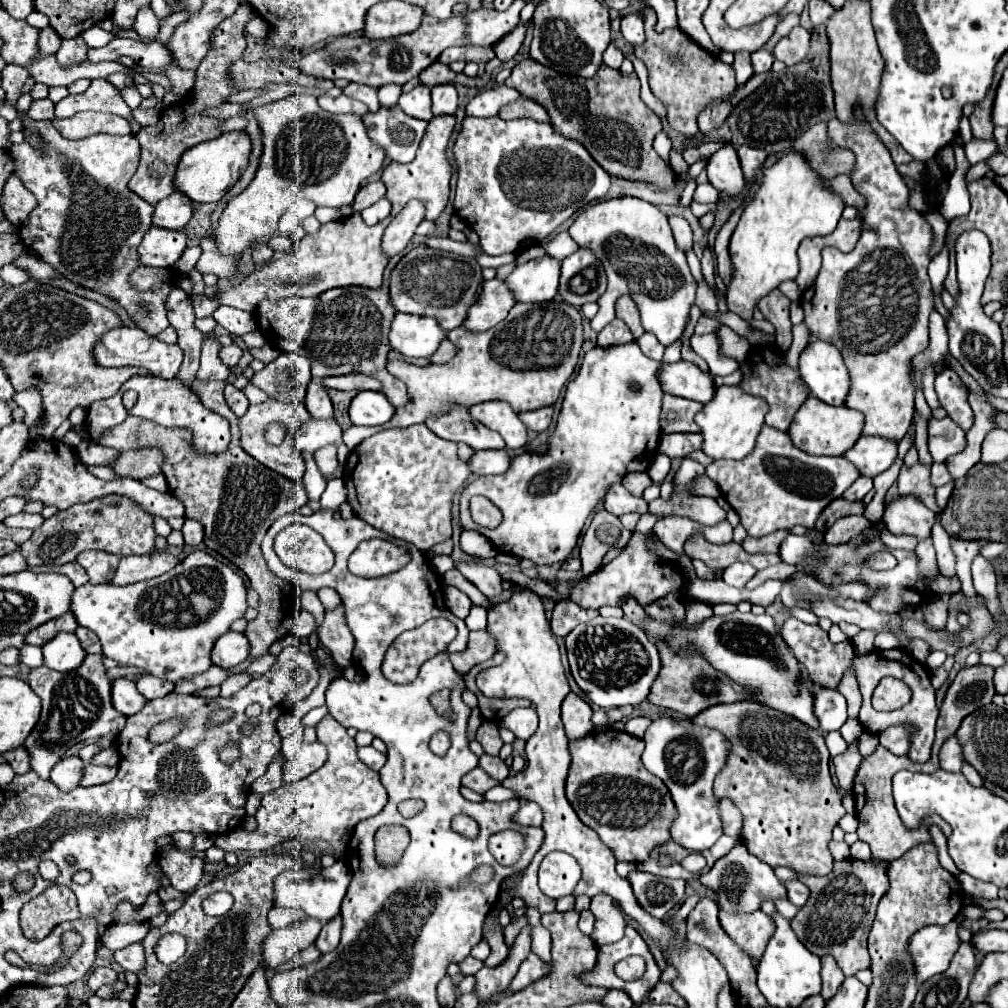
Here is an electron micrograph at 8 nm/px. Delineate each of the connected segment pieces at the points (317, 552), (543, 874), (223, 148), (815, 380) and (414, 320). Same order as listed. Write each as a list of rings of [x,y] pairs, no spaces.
[[[305,524],[287,526],[275,536],[273,548],[285,566],[303,574],[323,574],[333,566],[333,552],[325,540]]]
[[[549,854],[539,868],[539,888],[549,898],[561,898],[575,890],[581,878],[579,864],[569,854]]]
[[[229,132],[221,134],[219,138],[207,140],[189,148],[183,158],[179,160],[177,174],[173,178],[173,186],[177,192],[185,194],[193,202],[219,202],[225,192],[239,180],[241,172],[247,168],[247,160],[251,154],[251,142],[243,132]]]
[[[821,340],[807,344],[799,356],[799,374],[813,396],[831,406],[843,406],[849,392],[849,372],[833,344]]]
[[[397,312],[389,330],[389,344],[391,350],[399,352],[401,356],[427,358],[437,350],[441,338],[445,336],[447,332],[441,332],[441,326],[437,326],[435,318]]]

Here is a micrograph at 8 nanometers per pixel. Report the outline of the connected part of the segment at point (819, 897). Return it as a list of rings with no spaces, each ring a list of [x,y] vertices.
[[[841,860],[833,864],[831,874],[797,874],[797,878],[811,890],[809,900],[791,920],[791,928],[803,946],[815,956],[833,956],[845,976],[855,976],[859,970],[871,966],[867,952],[867,934],[875,920],[875,910],[879,898],[887,892],[889,880],[885,874],[885,864],[873,866],[863,860]]]

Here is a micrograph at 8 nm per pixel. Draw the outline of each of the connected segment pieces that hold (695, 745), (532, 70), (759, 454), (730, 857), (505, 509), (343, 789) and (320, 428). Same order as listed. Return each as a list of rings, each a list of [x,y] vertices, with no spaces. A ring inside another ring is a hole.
[[[659,718],[647,728],[643,740],[647,744],[641,756],[645,768],[665,782],[679,810],[679,816],[671,826],[671,838],[693,852],[711,848],[723,834],[719,800],[713,794],[713,780],[725,764],[729,750],[727,738],[723,738],[723,734],[717,730],[699,726],[689,730],[671,718]]]
[[[527,58],[513,68],[505,84],[521,92],[521,96],[539,102],[547,110],[555,130],[585,144],[589,154],[607,170],[607,174],[645,182],[657,190],[669,190],[675,184],[669,164],[653,150],[653,138],[663,126],[659,116],[641,100],[641,86],[635,72],[627,76],[621,70],[601,64],[593,78],[581,78],[559,74],[557,70]]]
[[[763,426],[753,454],[743,460],[713,460],[705,474],[715,480],[725,500],[741,518],[741,526],[749,536],[761,538],[777,530],[787,530],[797,524],[813,528],[817,514],[835,498],[839,498],[857,478],[857,470],[843,456],[811,456],[795,448],[787,432]]]
[[[737,842],[731,852],[715,862],[715,866],[707,872],[701,874],[699,880],[713,888],[717,892],[717,904],[719,908],[725,910],[741,910],[741,912],[753,912],[759,910],[759,904],[763,898],[767,900],[777,900],[777,898],[787,898],[783,882],[775,876],[773,868],[761,860],[757,860],[749,850],[743,846],[743,842]]]
[[[629,342],[629,344],[623,344],[623,346],[609,346],[609,348],[595,346],[593,350],[589,350],[589,352],[585,354],[585,358],[583,358],[583,364],[581,364],[577,376],[567,384],[567,392],[565,392],[565,398],[563,398],[563,408],[561,408],[561,414],[559,414],[559,422],[557,422],[557,428],[555,428],[553,436],[549,438],[549,450],[547,450],[545,454],[527,454],[527,452],[525,452],[525,454],[519,454],[519,456],[513,458],[513,462],[511,462],[511,466],[509,466],[507,472],[497,474],[497,476],[479,476],[479,478],[475,478],[475,480],[463,490],[461,500],[459,500],[459,508],[461,508],[459,518],[461,518],[463,528],[465,528],[465,530],[477,530],[479,534],[487,536],[499,552],[513,554],[513,556],[519,556],[519,558],[529,558],[529,560],[533,560],[535,564],[555,564],[555,562],[563,562],[563,560],[573,552],[573,548],[577,546],[581,528],[583,528],[587,516],[589,516],[589,514],[593,512],[593,508],[597,506],[597,502],[603,500],[605,490],[607,490],[613,482],[623,480],[623,476],[629,474],[629,472],[643,472],[643,470],[647,470],[647,466],[651,464],[653,456],[657,454],[659,436],[661,436],[659,412],[661,412],[661,398],[663,398],[661,384],[657,382],[657,370],[659,370],[659,366],[661,366],[661,362],[655,362],[655,360],[647,358],[647,356],[639,350],[637,342]],[[631,382],[637,382],[637,384],[641,386],[641,390],[639,390],[639,392],[631,392],[631,390],[629,390],[629,384],[631,384]],[[475,494],[481,494],[481,496],[489,498],[489,500],[501,510],[503,522],[501,522],[495,530],[481,528],[481,526],[477,526],[477,524],[473,522],[473,518],[471,518],[471,514],[469,514],[469,500],[471,500]]]
[[[325,716],[317,724],[317,738],[325,742],[329,750],[325,766],[321,766],[305,780],[299,780],[295,784],[283,784],[281,788],[265,794],[257,810],[257,830],[248,832],[240,829],[223,836],[215,836],[215,844],[219,848],[223,848],[225,852],[273,850],[275,846],[279,846],[283,840],[289,838],[303,838],[303,840],[321,838],[333,846],[335,858],[343,858],[345,852],[343,836],[347,828],[355,826],[357,822],[369,816],[379,814],[387,802],[387,792],[381,786],[379,772],[371,770],[357,758],[355,740],[333,716]]]
[[[311,420],[307,424],[301,424],[299,432],[295,434],[295,450],[297,452],[315,452],[321,446],[337,444],[339,446],[339,462],[343,464],[349,456],[347,446],[341,438],[341,428],[335,420]]]

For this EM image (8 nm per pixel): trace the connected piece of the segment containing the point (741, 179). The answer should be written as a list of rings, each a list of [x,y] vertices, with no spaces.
[[[725,142],[707,162],[707,176],[709,182],[721,190],[721,192],[729,192],[731,196],[739,194],[745,186],[745,176],[741,172],[739,166],[739,158],[737,158],[737,150],[731,142]]]

